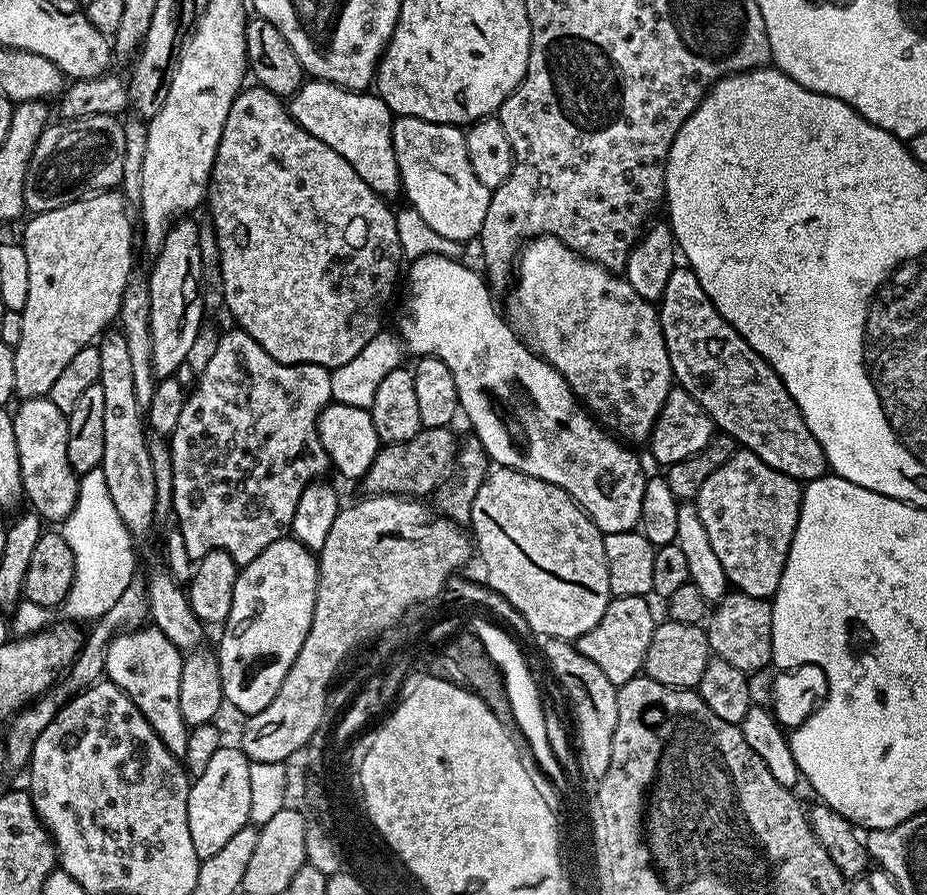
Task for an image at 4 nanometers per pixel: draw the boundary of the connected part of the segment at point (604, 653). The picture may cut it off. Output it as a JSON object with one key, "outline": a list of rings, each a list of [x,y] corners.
{"outline":[[[618,596],[609,600],[606,614],[602,614],[602,622],[598,622],[594,630],[586,630],[586,634],[574,642],[577,650],[586,654],[586,658],[590,658],[590,662],[594,662],[594,666],[598,666],[612,684],[619,686],[641,675],[646,650],[650,650],[658,623],[657,617],[652,617],[648,602],[643,596]]]}

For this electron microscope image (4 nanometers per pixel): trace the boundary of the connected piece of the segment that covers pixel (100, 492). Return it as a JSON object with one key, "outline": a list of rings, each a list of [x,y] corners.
{"outline":[[[100,467],[83,473],[79,477],[80,489],[78,502],[74,502],[74,510],[62,522],[62,534],[74,550],[74,582],[70,586],[70,594],[65,598],[62,612],[72,622],[95,622],[122,598],[126,586],[137,575],[136,552],[132,549],[134,537],[118,518],[118,510],[114,510],[114,502],[110,499],[110,490],[106,490],[106,478]]]}

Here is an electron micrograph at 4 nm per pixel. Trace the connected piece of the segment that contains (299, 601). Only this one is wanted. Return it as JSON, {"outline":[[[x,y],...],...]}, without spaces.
{"outline":[[[285,538],[266,546],[254,562],[237,571],[234,602],[222,625],[218,659],[224,699],[249,717],[266,710],[278,694],[314,618],[320,570],[313,549]]]}

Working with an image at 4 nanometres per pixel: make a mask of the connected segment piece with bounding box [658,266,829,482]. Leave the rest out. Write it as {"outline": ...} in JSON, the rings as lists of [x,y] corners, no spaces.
{"outline":[[[678,266],[672,271],[658,304],[660,325],[666,338],[666,350],[670,354],[675,383],[687,390],[708,411],[713,425],[723,435],[734,437],[737,445],[762,458],[762,462],[795,480],[807,482],[825,475],[829,471],[826,454],[818,438],[810,434],[810,426],[806,426],[794,398],[790,398],[786,386],[780,381],[780,376],[741,338],[738,330],[734,330],[734,326],[722,318],[691,268]]]}

